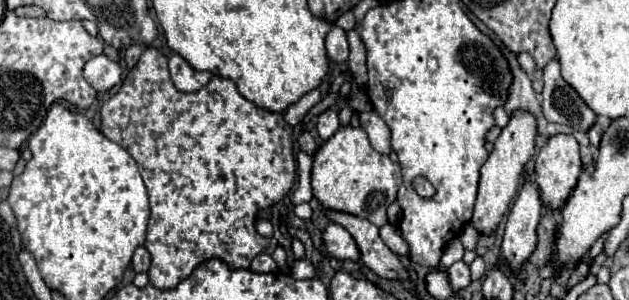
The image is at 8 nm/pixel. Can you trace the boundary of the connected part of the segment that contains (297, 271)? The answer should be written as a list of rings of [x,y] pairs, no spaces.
[[[300,259],[300,261],[294,261],[290,273],[296,279],[312,279],[316,275],[316,269],[314,269],[314,265],[308,259]]]

